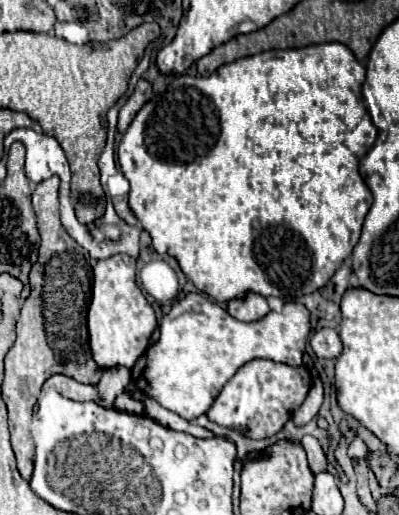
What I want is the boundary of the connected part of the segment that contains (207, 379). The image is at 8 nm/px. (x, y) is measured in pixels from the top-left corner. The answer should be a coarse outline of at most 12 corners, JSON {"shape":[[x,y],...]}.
{"shape":[[179,299],[131,367],[183,419],[249,361],[301,365],[309,311],[243,323]]}

